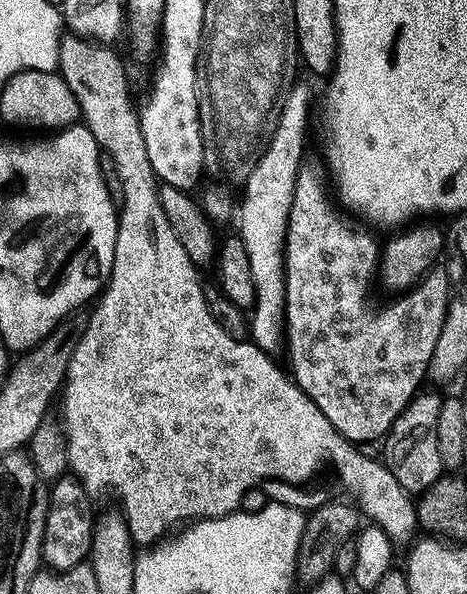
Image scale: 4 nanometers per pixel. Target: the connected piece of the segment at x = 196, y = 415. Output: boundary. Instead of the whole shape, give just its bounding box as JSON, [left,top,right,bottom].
[58,35,418,547]

